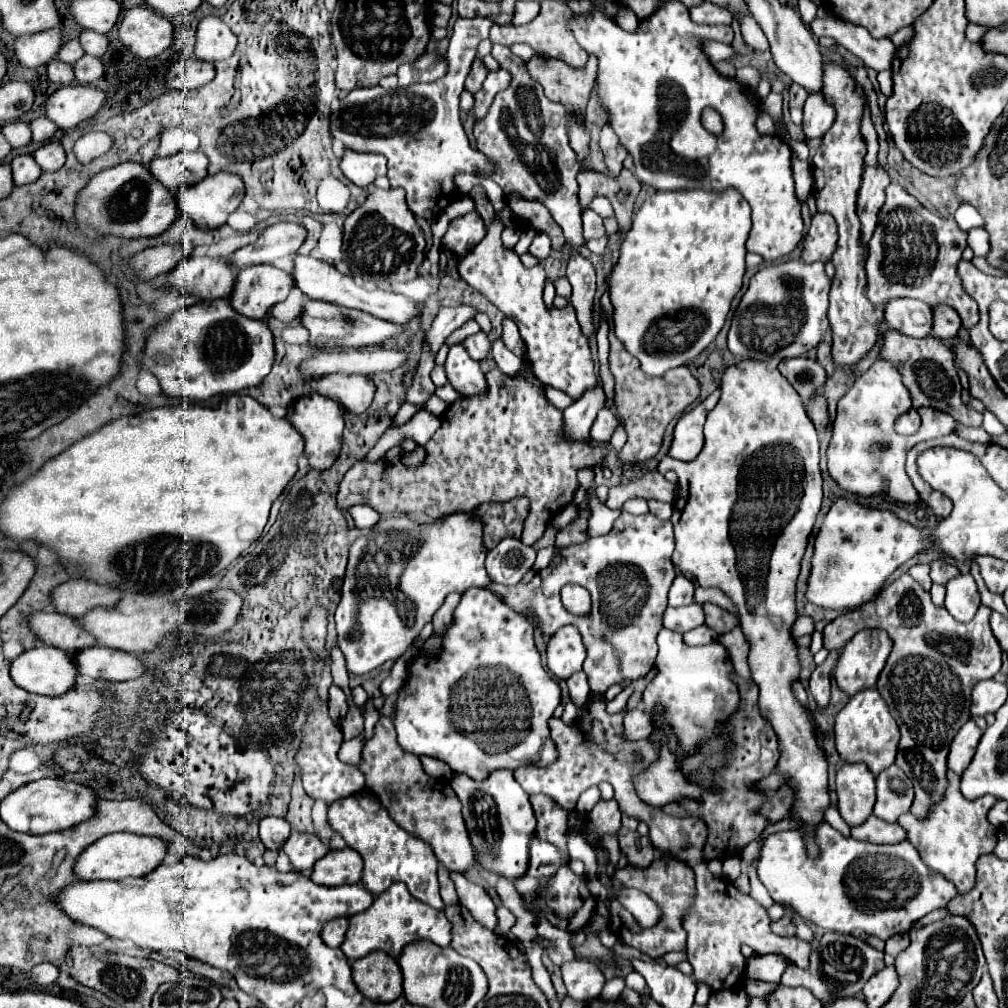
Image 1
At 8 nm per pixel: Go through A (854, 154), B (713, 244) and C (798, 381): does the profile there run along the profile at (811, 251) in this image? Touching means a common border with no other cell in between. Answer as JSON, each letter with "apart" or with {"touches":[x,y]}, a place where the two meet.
{"A":{"touches":[836,229]},"B":"apart","C":"apart"}

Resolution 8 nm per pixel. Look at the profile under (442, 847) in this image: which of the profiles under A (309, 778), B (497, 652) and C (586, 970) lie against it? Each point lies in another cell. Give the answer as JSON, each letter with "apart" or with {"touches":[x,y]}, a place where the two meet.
{"A":{"touches":[364,775]},"B":{"touches":[399,743]},"C":"apart"}

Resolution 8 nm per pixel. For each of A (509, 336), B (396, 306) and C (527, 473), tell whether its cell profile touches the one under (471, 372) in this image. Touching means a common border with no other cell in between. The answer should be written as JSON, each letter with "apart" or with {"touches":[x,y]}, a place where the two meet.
{"A":"apart","B":"apart","C":{"touches":[478,392]}}

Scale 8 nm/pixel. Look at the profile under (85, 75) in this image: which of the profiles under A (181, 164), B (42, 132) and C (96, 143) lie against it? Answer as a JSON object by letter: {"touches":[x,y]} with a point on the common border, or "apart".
{"A":"apart","B":"apart","C":"apart"}

